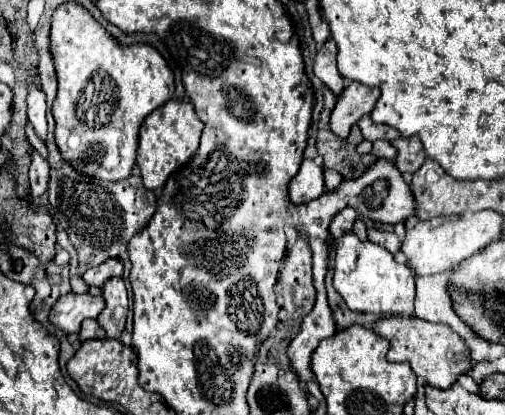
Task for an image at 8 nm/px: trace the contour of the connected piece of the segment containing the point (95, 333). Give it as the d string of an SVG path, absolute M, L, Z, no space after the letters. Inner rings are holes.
M95 319L83 321L81 331L79 331L79 339L81 341L85 341L85 339L101 339L101 337L105 337L105 331L101 329L101 325Z

